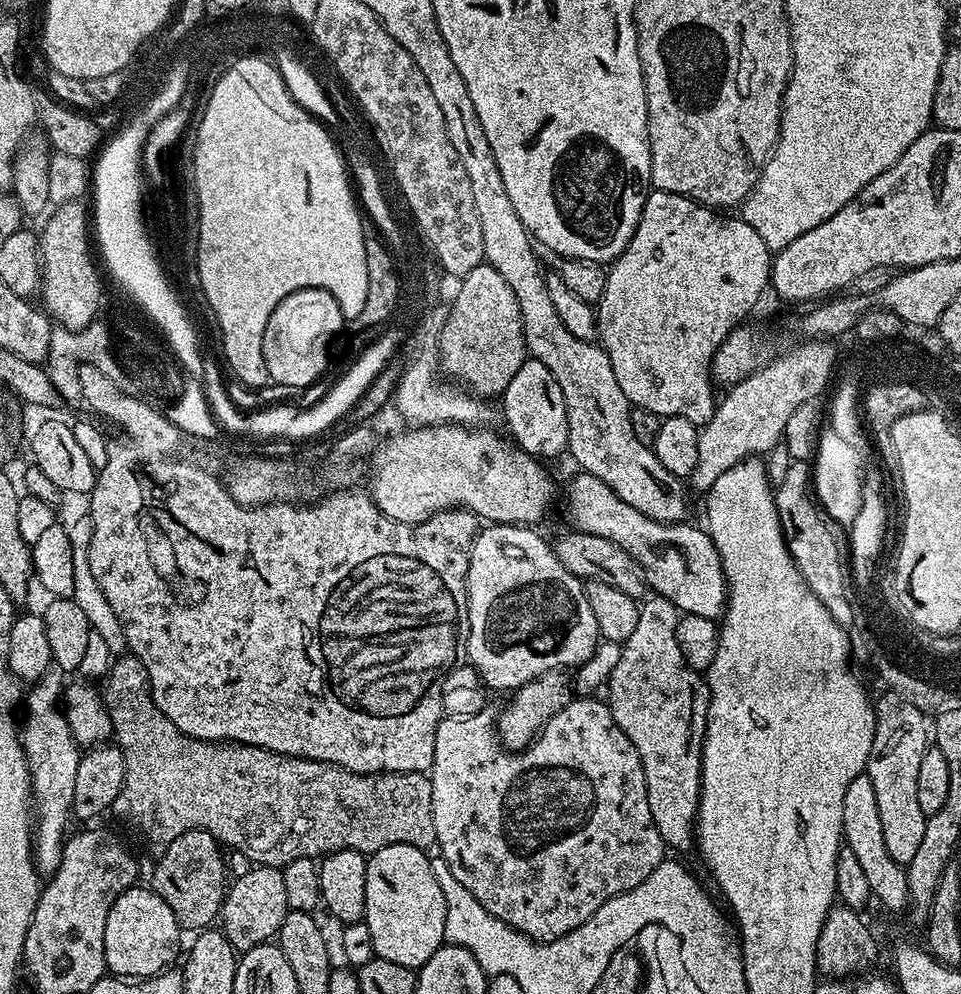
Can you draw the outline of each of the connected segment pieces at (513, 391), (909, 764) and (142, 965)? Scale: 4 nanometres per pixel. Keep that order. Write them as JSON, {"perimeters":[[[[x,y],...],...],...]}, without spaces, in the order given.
{"perimeters":[[[[525,359],[518,374],[514,374],[510,386],[506,386],[502,403],[504,420],[512,431],[511,439],[515,447],[537,458],[565,455],[568,446],[566,402],[562,398],[562,390],[558,390],[558,382],[554,382],[554,374],[550,374],[542,362]]],[[[889,690],[887,694],[874,700],[876,710],[876,729],[874,742],[870,746],[870,758],[866,775],[874,786],[874,794],[878,801],[878,819],[882,821],[882,835],[886,841],[886,850],[890,858],[901,866],[907,866],[910,858],[918,851],[922,842],[928,817],[922,814],[922,806],[918,803],[918,770],[922,763],[922,754],[930,747],[930,724],[926,721],[925,713],[918,710],[911,702],[906,702],[902,694]]],[[[133,886],[110,906],[110,918],[106,918],[106,968],[116,978],[147,978],[171,969],[181,955],[180,923],[174,918],[174,910],[162,902],[151,887]]]]}

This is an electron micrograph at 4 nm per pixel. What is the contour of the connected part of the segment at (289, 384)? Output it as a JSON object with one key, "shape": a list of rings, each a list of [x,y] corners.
{"shape":[[[295,291],[275,308],[263,332],[263,357],[266,358],[269,379],[286,388],[304,388],[314,383],[324,372],[330,357],[324,353],[324,344],[330,343],[328,336],[337,336],[335,332],[328,332],[328,324],[312,324],[312,316],[304,316],[304,293]]]}

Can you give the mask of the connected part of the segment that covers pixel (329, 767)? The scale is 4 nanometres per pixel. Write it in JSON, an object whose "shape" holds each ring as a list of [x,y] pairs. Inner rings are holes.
{"shape":[[[117,655],[112,662],[112,670],[106,677],[106,683],[102,688],[104,694],[104,705],[108,707],[108,713],[112,719],[112,736],[115,743],[122,750],[124,755],[124,765],[126,774],[124,775],[124,785],[118,794],[118,798],[112,804],[111,811],[117,812],[122,819],[128,820],[128,824],[140,836],[145,836],[152,844],[163,846],[170,843],[178,834],[189,832],[192,828],[202,828],[208,832],[221,845],[229,844],[232,848],[237,848],[246,859],[252,860],[253,865],[264,865],[283,869],[290,862],[298,858],[323,858],[330,852],[338,850],[354,850],[371,854],[382,850],[391,844],[413,844],[416,848],[425,850],[431,849],[436,843],[434,834],[434,814],[432,813],[432,782],[425,773],[422,772],[390,772],[387,774],[361,774],[359,772],[347,772],[344,768],[339,768],[336,764],[324,764],[321,760],[306,760],[303,756],[283,756],[277,752],[271,752],[265,748],[259,748],[253,744],[234,744],[231,742],[217,742],[214,740],[195,740],[192,736],[187,736],[170,722],[158,710],[158,706],[152,697],[152,689],[148,686],[148,675],[142,666],[142,662],[134,655]]]}

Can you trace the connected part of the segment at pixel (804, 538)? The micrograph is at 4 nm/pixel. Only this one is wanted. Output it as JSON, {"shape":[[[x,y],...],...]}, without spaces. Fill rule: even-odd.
{"shape":[[[793,460],[787,465],[784,477],[774,488],[776,509],[780,519],[780,529],[788,552],[794,558],[798,570],[808,581],[813,592],[830,610],[834,622],[845,626],[853,623],[854,609],[848,601],[850,580],[846,575],[846,560],[840,557],[840,544],[832,533],[833,525],[826,519],[825,513],[818,507],[810,491],[810,464],[806,460]],[[844,572],[845,576],[844,577]]]}

